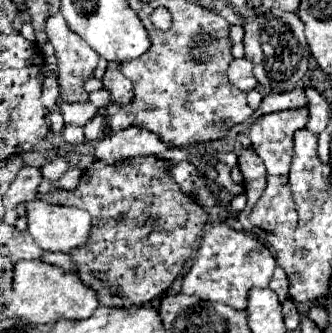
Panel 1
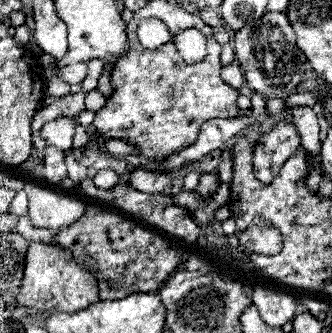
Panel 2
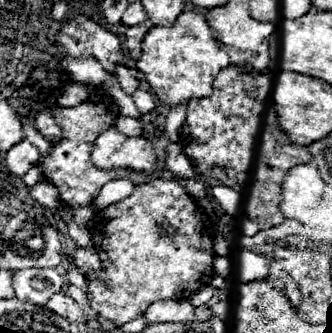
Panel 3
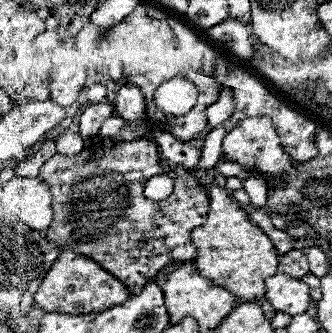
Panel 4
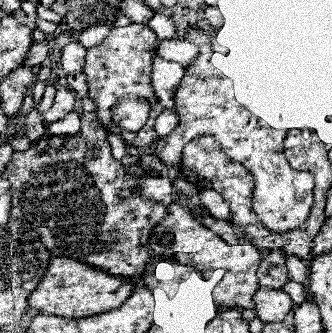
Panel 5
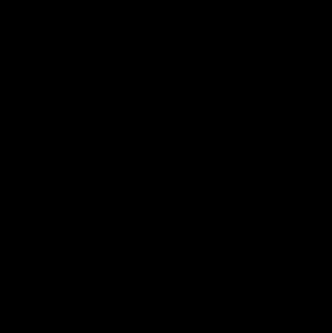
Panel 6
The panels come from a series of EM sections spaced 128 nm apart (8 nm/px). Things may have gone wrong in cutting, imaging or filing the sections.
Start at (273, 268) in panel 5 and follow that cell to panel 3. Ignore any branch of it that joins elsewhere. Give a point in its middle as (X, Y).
(133, 15)

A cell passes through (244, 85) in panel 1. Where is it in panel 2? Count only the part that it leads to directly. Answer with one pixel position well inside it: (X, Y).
(232, 74)

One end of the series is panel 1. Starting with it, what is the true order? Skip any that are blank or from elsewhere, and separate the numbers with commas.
1, 2, 3, 4, 5

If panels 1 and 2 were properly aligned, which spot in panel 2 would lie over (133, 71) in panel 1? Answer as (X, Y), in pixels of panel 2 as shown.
(129, 81)

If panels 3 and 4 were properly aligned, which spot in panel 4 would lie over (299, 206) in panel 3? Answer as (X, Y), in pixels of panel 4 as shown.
(36, 194)

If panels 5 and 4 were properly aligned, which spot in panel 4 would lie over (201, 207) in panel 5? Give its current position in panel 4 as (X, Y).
(239, 199)

